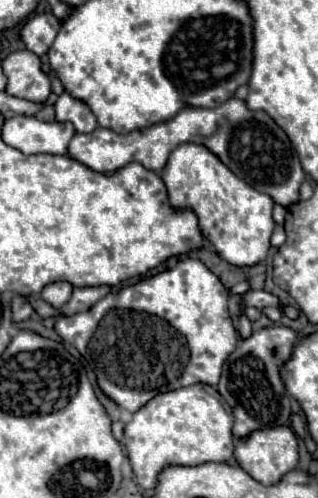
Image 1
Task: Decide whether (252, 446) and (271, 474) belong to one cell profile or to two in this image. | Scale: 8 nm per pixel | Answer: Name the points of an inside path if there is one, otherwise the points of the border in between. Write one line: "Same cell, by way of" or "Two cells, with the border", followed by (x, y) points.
Same cell, by way of (266, 461)

